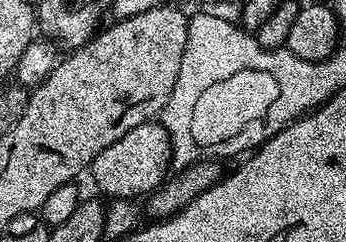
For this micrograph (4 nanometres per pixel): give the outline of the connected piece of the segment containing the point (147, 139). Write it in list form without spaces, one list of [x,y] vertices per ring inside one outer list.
[[[152,119],[133,127],[133,131],[125,131],[117,143],[109,143],[91,162],[89,173],[95,176],[101,192],[115,197],[111,199],[139,199],[135,197],[150,195],[163,184],[170,164],[171,137],[163,124]]]

